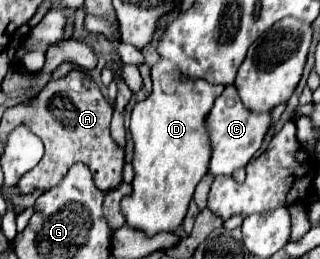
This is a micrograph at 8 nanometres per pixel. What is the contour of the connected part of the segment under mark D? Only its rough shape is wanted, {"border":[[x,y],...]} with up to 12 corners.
{"border":[[160,59],[132,109],[126,225],[176,231],[208,171],[224,85]]}

